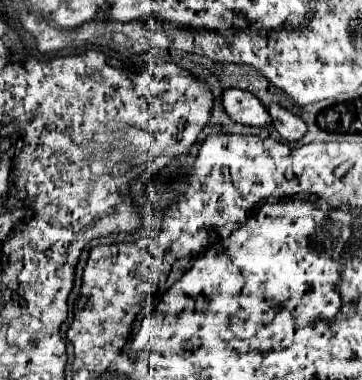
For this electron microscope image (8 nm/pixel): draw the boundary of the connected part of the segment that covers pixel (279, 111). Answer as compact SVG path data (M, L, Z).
M271 104L269 114L273 118L273 128L279 132L281 138L285 138L289 142L297 142L297 140L301 140L305 136L307 124L299 116L295 116L289 110L285 110L283 106Z

